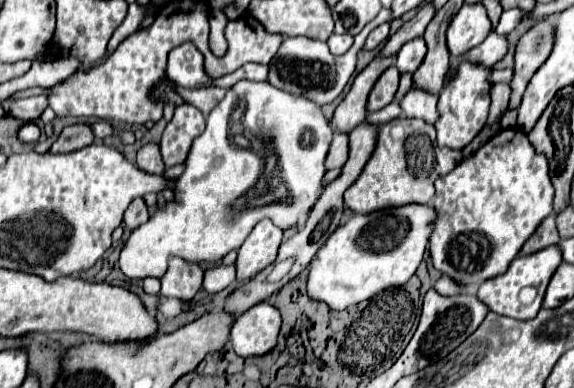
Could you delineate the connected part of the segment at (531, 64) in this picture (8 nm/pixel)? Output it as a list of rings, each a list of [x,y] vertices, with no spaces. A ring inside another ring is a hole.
[[[546,17],[520,37],[514,53],[514,77],[510,81],[512,95],[510,95],[508,109],[516,109],[520,105],[520,99],[528,81],[550,57],[550,51],[554,47],[554,35],[556,35],[554,31],[556,27],[552,19]]]

